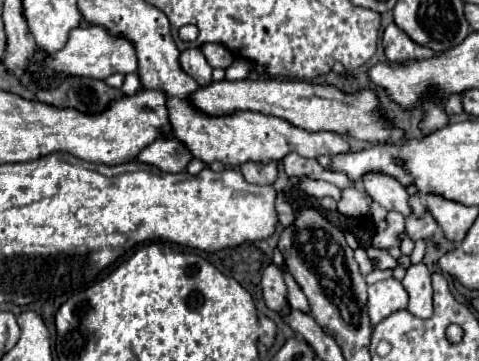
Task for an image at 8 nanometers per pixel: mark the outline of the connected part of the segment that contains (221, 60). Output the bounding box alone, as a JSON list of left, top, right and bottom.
[201,44,233,68]

